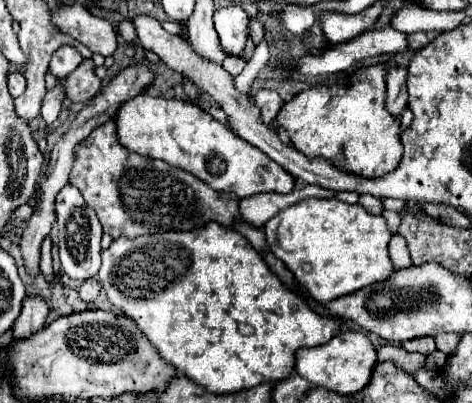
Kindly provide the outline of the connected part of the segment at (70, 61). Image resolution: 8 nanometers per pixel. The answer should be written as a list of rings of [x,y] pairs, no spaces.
[[[63,45],[59,51],[53,53],[51,63],[49,63],[49,71],[55,77],[67,77],[69,73],[73,73],[79,67],[81,61],[83,61],[83,57],[81,57],[81,53],[75,47]]]

